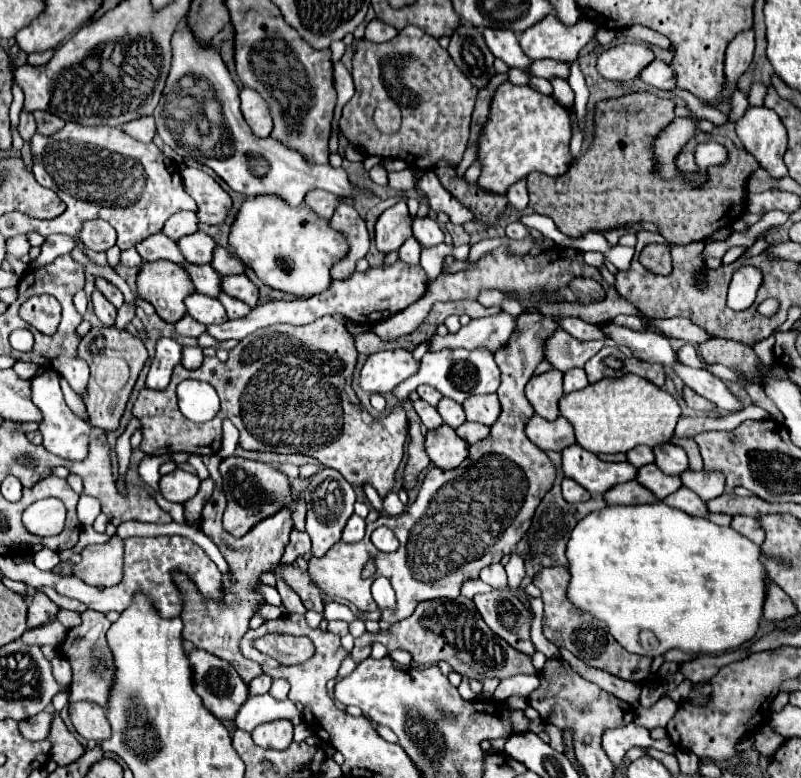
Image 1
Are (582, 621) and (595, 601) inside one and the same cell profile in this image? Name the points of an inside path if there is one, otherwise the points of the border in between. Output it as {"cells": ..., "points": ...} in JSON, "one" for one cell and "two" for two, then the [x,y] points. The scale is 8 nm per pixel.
{"cells":"two","points":[[567,566],[570,573],[567,595],[571,603],[583,611],[588,611],[598,620],[604,621],[611,635],[627,651],[642,656]]}

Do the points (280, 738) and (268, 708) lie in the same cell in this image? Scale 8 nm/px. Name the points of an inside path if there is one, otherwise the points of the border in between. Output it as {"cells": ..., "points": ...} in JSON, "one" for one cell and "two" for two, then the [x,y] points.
{"cells":"two","points":[[251,732],[259,725],[278,721],[279,719],[288,719],[294,726]]}

